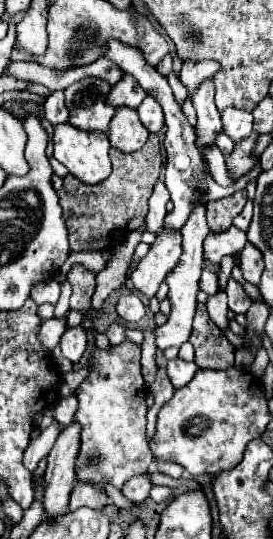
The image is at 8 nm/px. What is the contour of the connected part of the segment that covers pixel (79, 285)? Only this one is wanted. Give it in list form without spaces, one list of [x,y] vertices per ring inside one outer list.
[[[73,265],[73,269],[67,273],[67,281],[73,287],[71,309],[87,313],[91,309],[91,297],[95,291],[95,273],[81,265]]]

